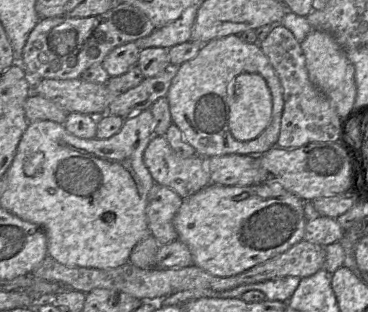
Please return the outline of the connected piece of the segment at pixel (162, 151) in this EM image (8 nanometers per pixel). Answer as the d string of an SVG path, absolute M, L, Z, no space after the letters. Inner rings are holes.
M154 135L144 151L144 163L155 183L169 187L180 197L186 198L211 183L206 160L200 155L182 157L169 145L165 135Z

